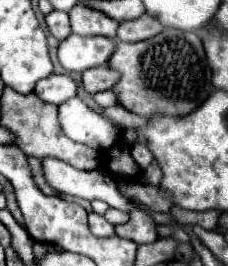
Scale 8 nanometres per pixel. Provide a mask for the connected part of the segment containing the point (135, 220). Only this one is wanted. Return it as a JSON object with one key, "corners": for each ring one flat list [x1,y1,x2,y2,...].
{"corners":[[136,203,130,205,132,205,130,221,124,225,116,225,116,235,136,243,154,243,158,239,154,219,146,211,142,211]]}

